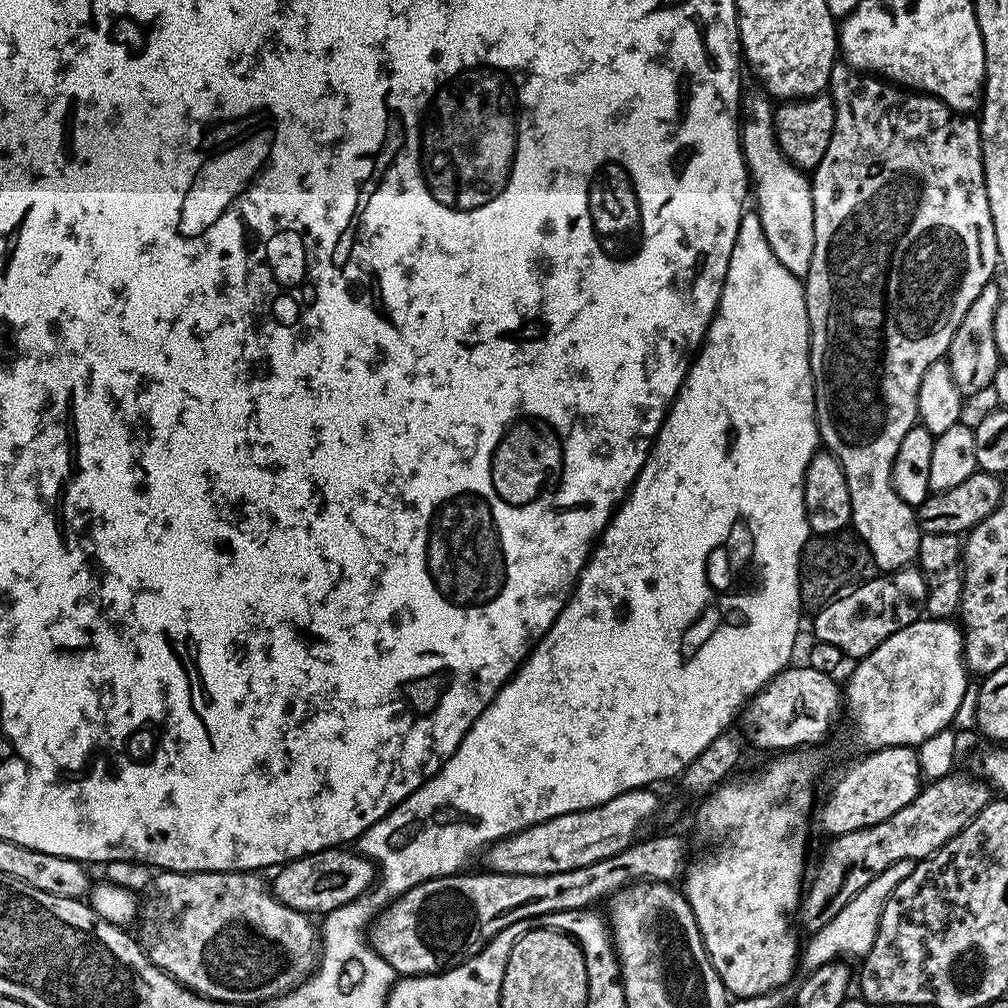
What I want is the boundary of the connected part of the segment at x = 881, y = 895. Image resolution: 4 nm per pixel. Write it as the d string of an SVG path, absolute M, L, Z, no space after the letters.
M912 860L896 862L894 866L888 867L878 878L874 878L874 881L863 887L834 918L825 921L815 931L816 936L812 937L807 944L805 942L800 955L801 967L805 967L804 970L809 972L844 958L846 954L857 956L857 958L867 956L872 949L877 928L880 925L886 898L893 892L894 886L913 873L915 865L915 861Z

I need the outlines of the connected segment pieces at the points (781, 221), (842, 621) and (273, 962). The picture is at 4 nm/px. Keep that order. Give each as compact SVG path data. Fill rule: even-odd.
M752 96L749 100L747 97L743 101L740 129L740 149L744 151L744 163L754 185L754 200L756 196L754 211L760 215L762 230L766 234L766 242L770 242L770 250L774 250L774 258L778 258L790 274L803 278L810 270L810 258L814 258L812 181L782 154L772 121L773 101L760 96Z
M909 566L899 568L896 572L878 574L870 582L859 584L858 587L837 596L826 607L815 613L816 621L812 624L813 630L816 631L815 639L821 644L838 646L838 650L842 650L845 657L848 658L868 656L878 645L886 642L886 638L890 638L890 634L902 630L902 626L910 626L916 620L921 619L926 612L927 597L924 574L919 567Z
M163 870L155 873L152 885L148 888L148 897L143 897L142 907L138 912L138 943L144 953L150 958L154 966L158 966L167 976L173 976L185 988L191 992L197 992L199 996L209 996L211 1000L222 1002L238 1002L242 1006L256 1004L259 1000L271 1002L277 996L285 996L292 988L303 984L316 970L318 963L318 928L312 925L309 913L299 912L290 906L286 906L277 898L269 881L263 880L259 871L254 872L166 872Z

